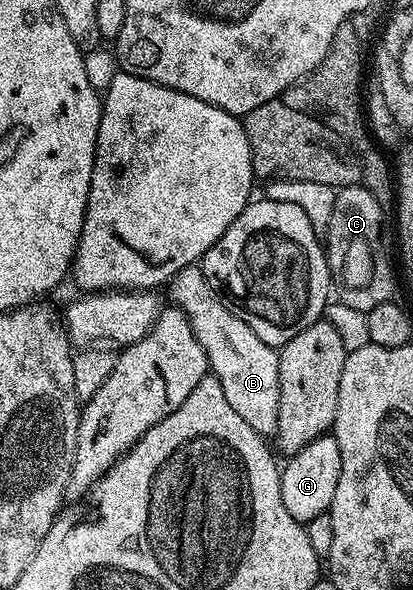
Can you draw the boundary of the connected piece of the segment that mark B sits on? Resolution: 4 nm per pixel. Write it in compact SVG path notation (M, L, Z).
M202 267L181 269L169 281L170 288L170 303L180 308L193 326L193 334L197 334L197 342L201 342L201 350L205 350L207 355L210 375L216 376L221 382L221 390L225 390L229 406L233 406L233 411L244 422L249 422L249 426L253 426L259 436L274 437L277 430L277 406L281 398L278 351L272 345L261 342L261 338L257 338L257 334L253 334L253 330L241 322L239 313L228 307L220 293L209 286Z

